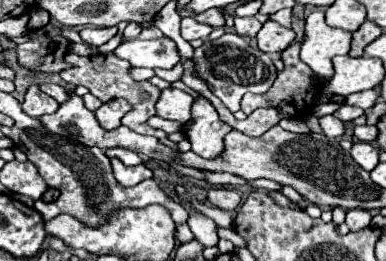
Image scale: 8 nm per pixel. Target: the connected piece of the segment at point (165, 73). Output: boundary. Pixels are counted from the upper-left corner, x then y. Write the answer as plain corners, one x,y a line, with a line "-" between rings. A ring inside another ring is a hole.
178,62
172,70
156,70
156,76
164,78
164,80
168,80
168,82
176,82
176,80
180,80
182,74
184,74
184,64
182,64
182,62

